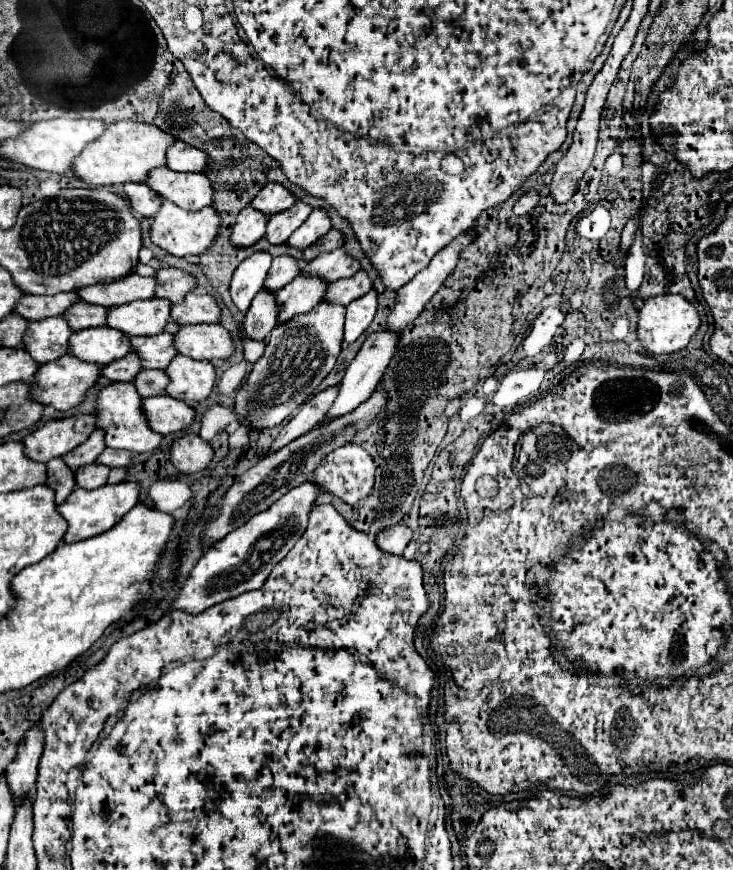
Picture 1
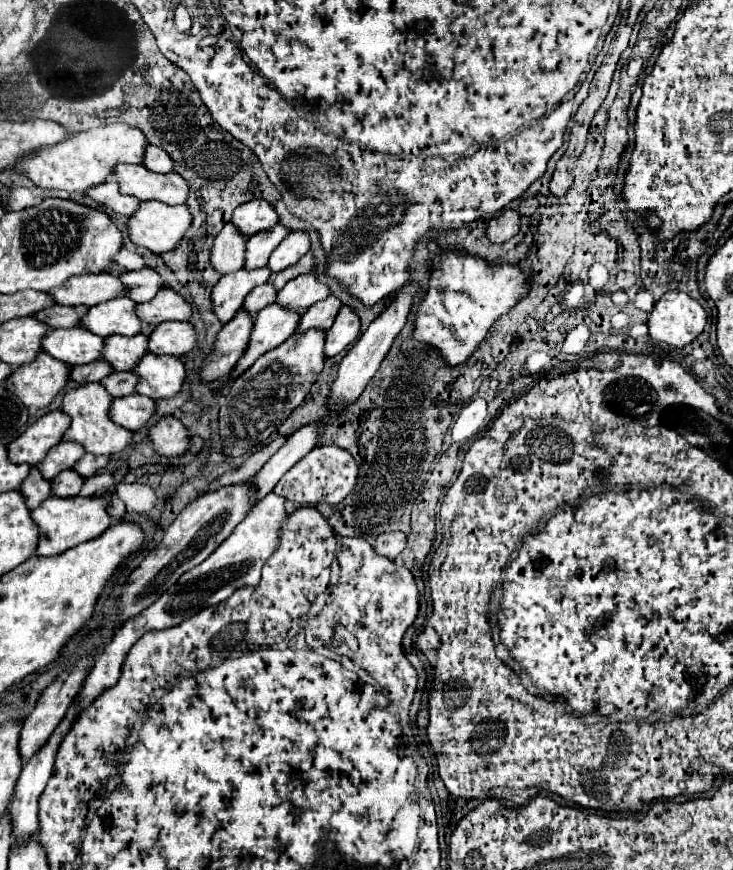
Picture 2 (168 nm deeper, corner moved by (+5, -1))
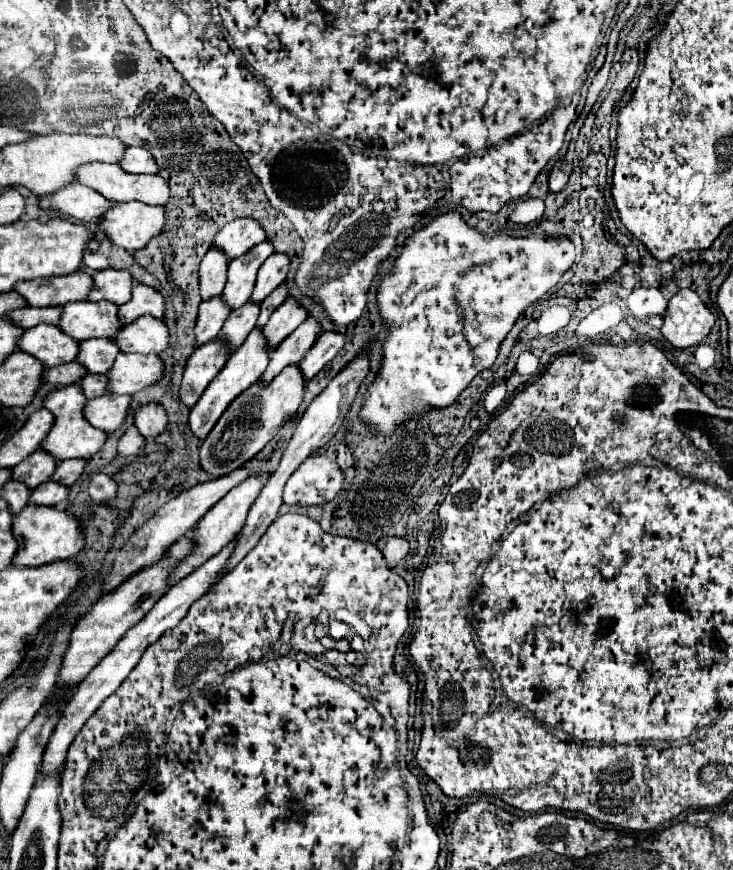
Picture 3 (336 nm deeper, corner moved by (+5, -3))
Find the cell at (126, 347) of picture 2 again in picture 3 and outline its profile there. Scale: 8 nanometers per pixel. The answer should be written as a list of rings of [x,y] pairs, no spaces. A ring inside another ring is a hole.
[[[85,339],[79,343],[79,363],[89,373],[107,373],[121,349],[111,339]]]

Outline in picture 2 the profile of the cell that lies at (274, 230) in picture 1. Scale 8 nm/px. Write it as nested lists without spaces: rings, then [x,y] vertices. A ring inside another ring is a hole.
[[[275,225],[263,233],[255,233],[255,237],[249,237],[247,241],[247,261],[245,267],[247,269],[255,269],[255,267],[265,267],[269,261],[269,255],[273,253],[273,249],[289,235],[285,225]]]

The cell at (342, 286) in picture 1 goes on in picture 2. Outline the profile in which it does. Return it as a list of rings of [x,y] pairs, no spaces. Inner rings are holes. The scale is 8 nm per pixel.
[[[329,295],[323,301],[317,301],[311,309],[307,309],[307,313],[303,313],[301,323],[299,323],[299,333],[317,327],[317,329],[329,329],[337,317],[341,309],[341,301],[335,295]]]

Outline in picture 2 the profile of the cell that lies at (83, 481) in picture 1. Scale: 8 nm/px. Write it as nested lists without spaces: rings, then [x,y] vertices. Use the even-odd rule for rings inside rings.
[[[63,471],[53,479],[53,495],[57,497],[73,497],[79,495],[85,479],[79,477],[75,471]]]

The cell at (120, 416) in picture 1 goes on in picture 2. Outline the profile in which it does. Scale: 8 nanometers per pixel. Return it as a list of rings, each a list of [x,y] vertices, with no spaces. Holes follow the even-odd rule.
[[[101,383],[81,385],[79,389],[69,391],[63,397],[63,411],[67,415],[71,415],[73,421],[65,433],[65,439],[81,443],[85,447],[85,451],[93,453],[93,455],[115,455],[115,453],[121,453],[123,449],[127,449],[133,441],[133,433],[129,429],[123,429],[121,425],[115,425],[115,421],[111,421],[111,415],[109,415],[111,401],[113,401],[113,397],[109,397],[107,389],[103,389]]]

